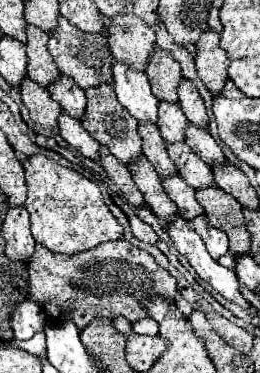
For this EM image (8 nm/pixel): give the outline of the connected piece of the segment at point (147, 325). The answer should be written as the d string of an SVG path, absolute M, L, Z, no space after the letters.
M145 318L145 320L139 320L139 322L135 322L133 324L133 330L137 332L137 334L157 334L159 332L159 324L155 322L155 320L151 320L151 318Z

